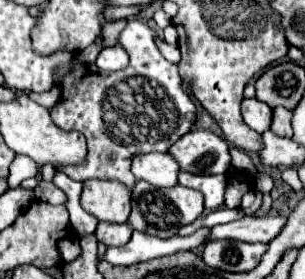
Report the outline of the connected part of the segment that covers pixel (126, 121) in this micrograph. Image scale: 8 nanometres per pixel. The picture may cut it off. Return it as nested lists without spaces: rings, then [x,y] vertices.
[[[129,19],[127,26],[121,32],[118,43],[129,56],[129,64],[121,71],[107,73],[97,69],[93,63],[79,63],[73,67],[71,75],[61,83],[61,99],[51,107],[51,117],[57,127],[65,131],[79,131],[87,139],[87,157],[79,167],[59,167],[61,173],[75,181],[85,181],[91,177],[97,179],[117,179],[127,187],[133,187],[131,159],[139,153],[151,151],[169,151],[169,147],[179,141],[187,131],[191,131],[195,123],[195,103],[181,89],[181,75],[175,63],[169,63],[157,47],[157,33],[139,19]]]

